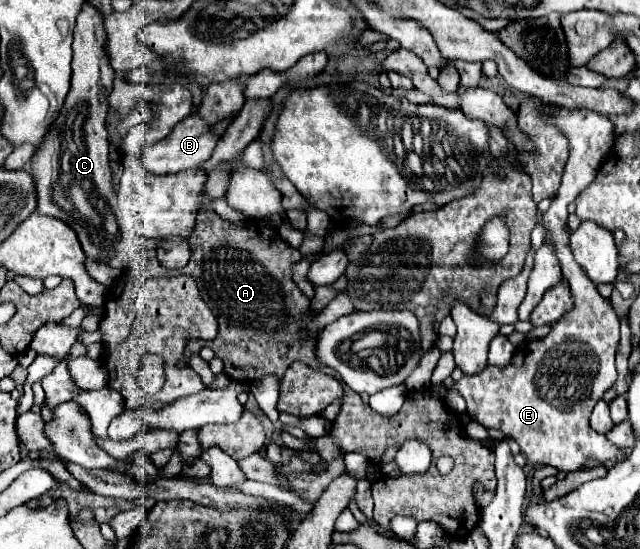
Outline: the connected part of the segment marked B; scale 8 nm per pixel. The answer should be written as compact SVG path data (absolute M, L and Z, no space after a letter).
M192 113L186 119L182 119L166 139L144 149L144 169L156 175L164 175L164 173L178 173L192 167L200 167L202 163L206 163L206 159L210 159L214 145L218 145L218 137L220 135L212 133L210 123L206 123L198 113Z

